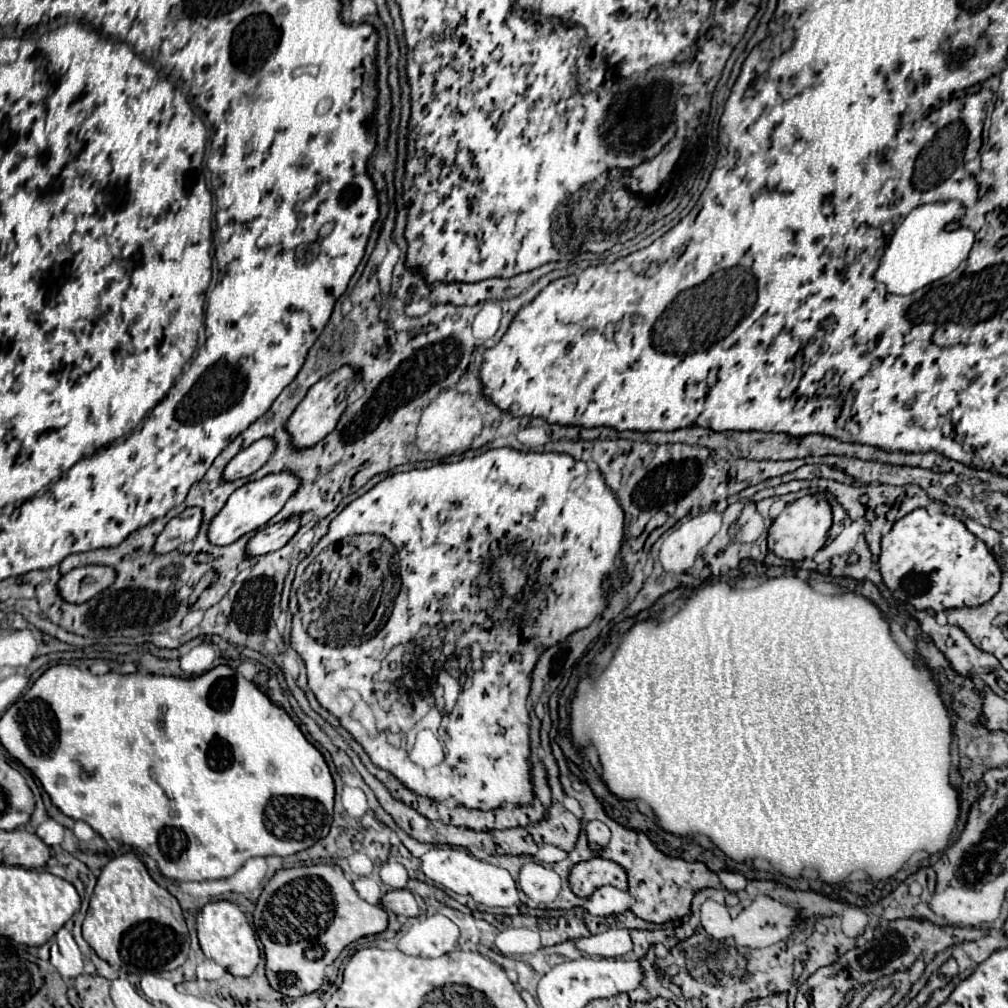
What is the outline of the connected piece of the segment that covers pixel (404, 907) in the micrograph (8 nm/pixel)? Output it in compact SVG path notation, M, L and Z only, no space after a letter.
M405 889L389 891L387 895L383 895L381 905L387 911L393 911L395 915L403 915L403 917L419 917L421 915L421 911L417 907L417 901L415 901L415 895L405 891Z

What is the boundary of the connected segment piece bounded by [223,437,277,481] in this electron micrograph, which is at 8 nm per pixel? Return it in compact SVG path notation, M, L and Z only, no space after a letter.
M263 437L263 439L255 441L253 445L243 449L241 453L237 453L229 461L229 465L225 467L223 477L227 481L233 481L233 479L243 479L243 477L253 475L257 469L261 469L269 461L269 457L273 455L275 447L277 445L275 445L275 441L271 437Z

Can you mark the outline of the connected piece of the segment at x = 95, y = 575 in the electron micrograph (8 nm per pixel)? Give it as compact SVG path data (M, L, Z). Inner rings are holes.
M87 565L69 571L59 581L59 593L69 603L85 603L113 585L117 573L113 567Z

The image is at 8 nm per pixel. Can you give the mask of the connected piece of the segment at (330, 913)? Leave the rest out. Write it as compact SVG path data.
M309 865L277 871L265 885L253 917L255 933L265 951L267 981L275 991L289 997L317 991L325 979L325 967L351 941L381 933L387 927L387 913L379 905L363 901L339 865Z

